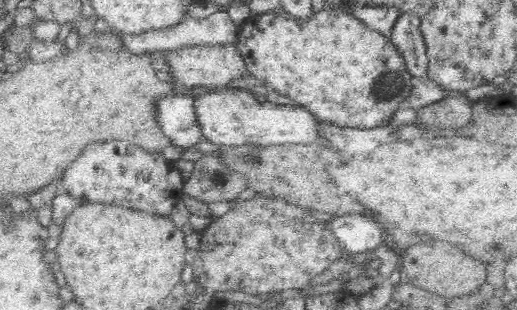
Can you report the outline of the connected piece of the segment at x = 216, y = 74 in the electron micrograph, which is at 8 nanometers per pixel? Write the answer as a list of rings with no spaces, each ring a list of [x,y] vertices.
[[[235,43],[232,44],[204,44],[204,45],[188,45],[183,49],[176,49],[172,53],[172,57],[167,59],[170,67],[173,69],[173,79],[180,81],[188,87],[216,86],[226,87],[228,83],[236,81],[236,77],[240,75],[248,75],[250,71],[244,69],[244,57],[240,53]]]

